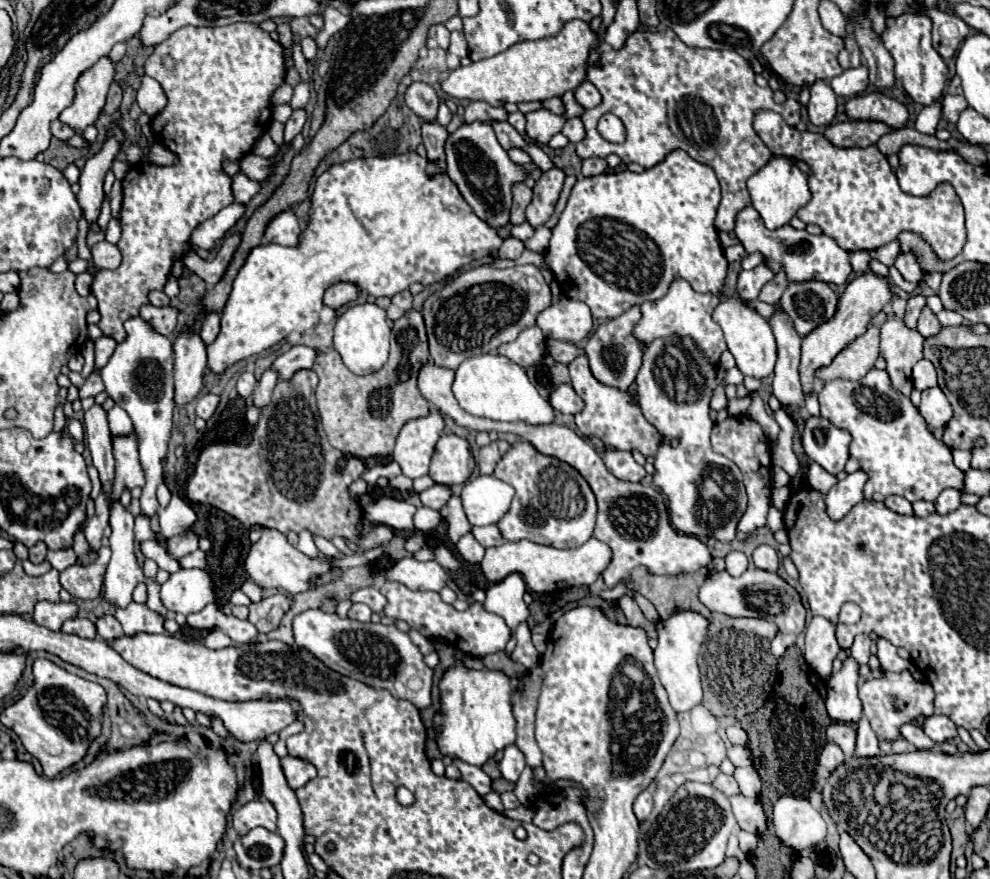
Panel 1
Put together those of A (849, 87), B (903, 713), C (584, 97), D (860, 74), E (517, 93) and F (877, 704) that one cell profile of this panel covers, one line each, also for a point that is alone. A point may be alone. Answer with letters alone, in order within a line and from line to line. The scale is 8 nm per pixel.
A D
B F
C
E

